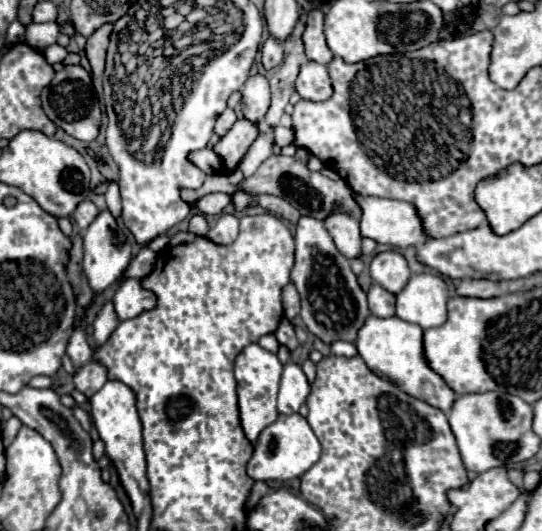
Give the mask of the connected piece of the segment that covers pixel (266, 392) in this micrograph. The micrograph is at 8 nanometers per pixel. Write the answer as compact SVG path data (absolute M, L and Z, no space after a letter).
M250 344L236 356L234 372L238 380L238 404L240 404L242 428L246 432L246 438L250 442L256 442L258 434L278 418L276 394L278 394L278 384L280 384L280 374L282 374L282 362L278 360L276 354L264 350L262 346Z

